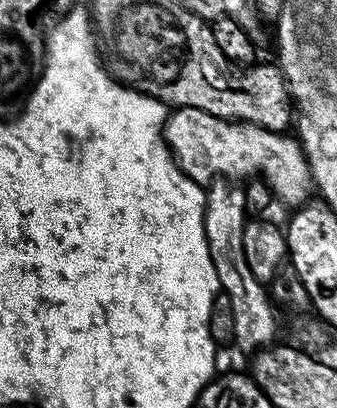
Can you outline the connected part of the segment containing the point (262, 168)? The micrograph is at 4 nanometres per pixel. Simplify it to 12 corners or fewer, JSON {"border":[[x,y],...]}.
{"border":[[179,107],[163,138],[181,174],[261,176],[289,209],[312,169],[292,134]]}

